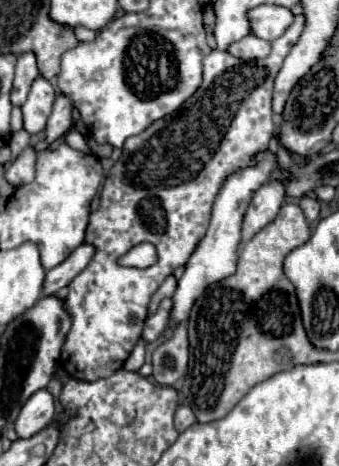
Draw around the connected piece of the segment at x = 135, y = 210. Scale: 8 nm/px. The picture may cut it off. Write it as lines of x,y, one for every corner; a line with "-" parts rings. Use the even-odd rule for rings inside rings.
295,16
295,22
287,28
287,32
271,44
271,54
263,60
241,60
231,56
229,52
213,50
203,60
203,84
199,90
173,114
163,120
155,120
147,130
139,136
127,138
123,144
121,158
113,164
103,190
101,190
101,206
89,218
85,240
97,248
93,260
87,268
75,276
69,284
67,310
73,314
73,324
67,334
67,340
61,350
61,366
69,376
85,382
95,382
99,378
107,378
113,372
121,370
125,360
129,358
133,346
141,338
141,330
147,318
147,308
153,292
161,286
161,282
175,272
175,268
183,266
189,256
195,252
199,240
205,236
213,200
223,184
223,180
245,166
253,166
253,156
263,152
273,138
273,112
271,112
271,92
273,80
293,48
299,40
301,30
305,26
305,16
-
141,242
151,242
157,246
159,262
147,270
139,268
123,268
117,260
129,252
133,246
-
129,314
137,316
135,324
129,324

